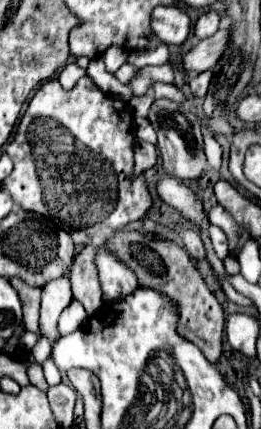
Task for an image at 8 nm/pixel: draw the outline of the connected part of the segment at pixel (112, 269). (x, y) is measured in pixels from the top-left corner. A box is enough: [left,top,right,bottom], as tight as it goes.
[95,249,137,303]

